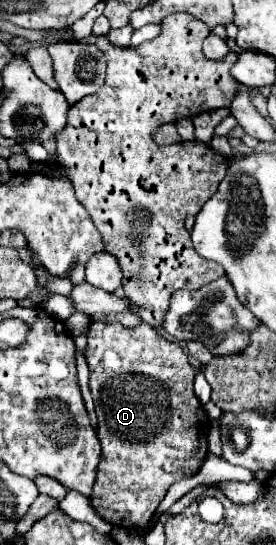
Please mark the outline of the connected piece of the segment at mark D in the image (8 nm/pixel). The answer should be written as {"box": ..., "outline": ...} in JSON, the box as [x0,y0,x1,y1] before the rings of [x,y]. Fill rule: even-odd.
{"box":[86,321,210,527],"outline":[[[96,321],[94,327],[88,329],[86,361],[98,415],[96,433],[102,445],[102,457],[92,489],[92,507],[104,521],[116,527],[146,527],[170,485],[192,477],[208,455],[210,419],[194,393],[194,369],[178,343],[168,341],[158,329],[152,329],[146,323],[128,329],[120,323]]]}

